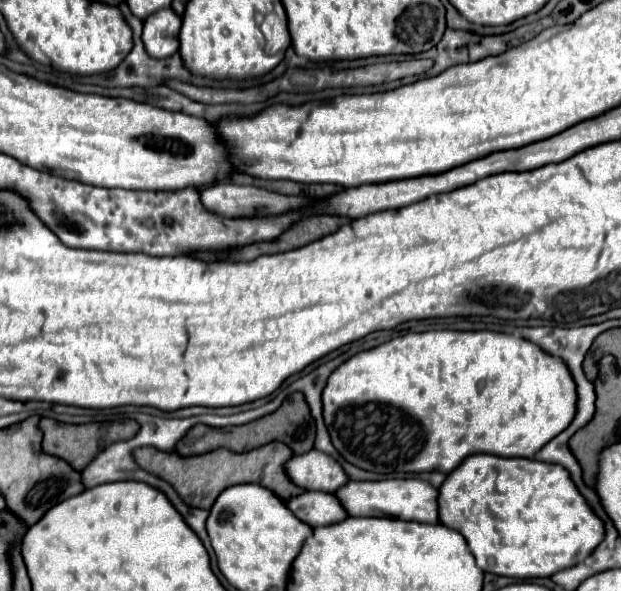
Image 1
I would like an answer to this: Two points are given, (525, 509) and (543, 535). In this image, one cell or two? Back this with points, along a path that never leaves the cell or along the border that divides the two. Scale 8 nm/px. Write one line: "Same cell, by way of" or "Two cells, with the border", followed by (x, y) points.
Same cell, by way of (542, 523)

